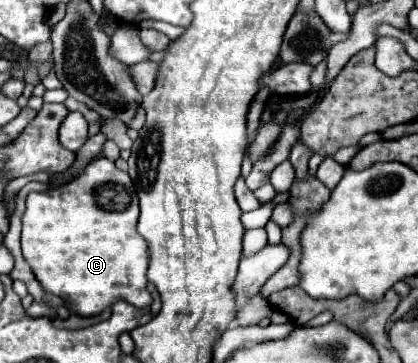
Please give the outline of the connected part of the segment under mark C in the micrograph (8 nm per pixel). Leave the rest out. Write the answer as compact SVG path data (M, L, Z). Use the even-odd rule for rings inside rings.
M98 157L88 163L88 167L76 179L46 193L28 193L26 211L22 215L22 253L44 291L70 303L74 313L82 317L102 313L116 299L124 299L134 307L146 307L152 301L150 293L146 291L148 245L136 231L136 223L138 195L132 179L128 173L118 171L112 161Z

